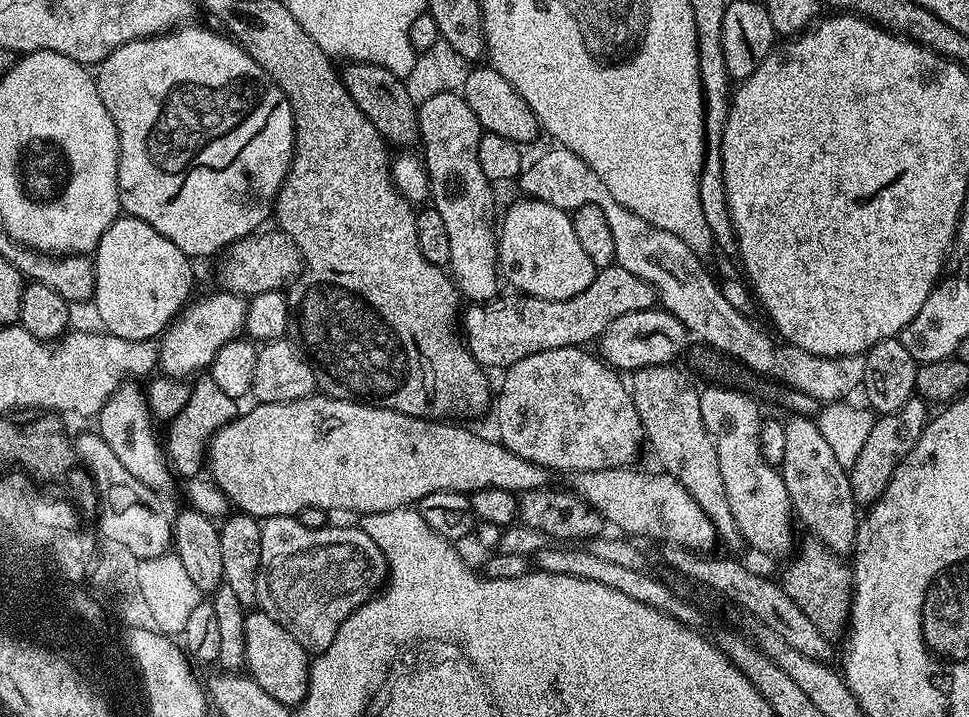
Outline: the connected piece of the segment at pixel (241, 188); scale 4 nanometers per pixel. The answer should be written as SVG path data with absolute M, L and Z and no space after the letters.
M180 26L175 30L161 34L159 36L147 36L144 40L135 40L134 42L126 42L122 46L118 46L118 50L114 50L101 60L94 72L94 79L98 86L98 94L102 98L102 106L106 106L106 110L110 114L110 118L114 122L114 126L118 130L118 146L120 147L120 157L118 158L118 190L120 191L120 207L127 215L138 218L144 224L152 227L153 232L157 232L161 238L174 242L174 246L178 250L184 252L185 257L192 256L212 256L215 252L223 253L225 249L236 243L244 236L251 236L261 227L260 224L264 219L271 217L274 212L274 201L280 192L282 182L288 173L288 167L292 164L292 149L296 146L296 131L294 130L294 118L292 117L292 107L286 98L286 94L277 84L262 70L262 66L258 66L258 62L254 62L254 58L250 58L250 54L246 54L243 48L236 43L235 40L227 35L221 34L219 31L211 32L208 28L188 28L192 26Z

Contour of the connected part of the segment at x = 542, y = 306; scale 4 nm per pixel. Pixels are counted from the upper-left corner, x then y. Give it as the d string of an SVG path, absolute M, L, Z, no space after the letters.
M618 263L599 269L590 286L586 286L582 294L574 294L574 298L547 300L523 294L511 295L505 300L497 298L483 303L472 302L463 309L462 339L472 357L485 370L506 370L514 362L530 358L530 354L542 354L542 350L588 346L591 340L592 343L599 341L614 318L655 308L658 304L654 286L638 278L638 274L622 270Z

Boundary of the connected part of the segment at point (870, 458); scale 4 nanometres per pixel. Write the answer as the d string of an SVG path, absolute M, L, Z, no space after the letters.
M913 398L896 412L883 413L873 419L870 434L866 436L866 446L862 446L862 454L850 465L853 497L860 506L870 506L886 490L894 470L914 450L918 438L922 438L924 428L930 419L929 405L923 399Z

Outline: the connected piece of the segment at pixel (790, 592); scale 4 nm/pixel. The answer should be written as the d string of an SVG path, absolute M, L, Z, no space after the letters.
M808 538L799 548L800 545L787 561L789 564L785 566L784 573L778 576L778 583L787 596L798 602L806 618L810 618L810 622L814 622L814 626L818 626L824 636L843 637L852 614L853 569L849 565L847 568L843 564L845 561L817 538Z

